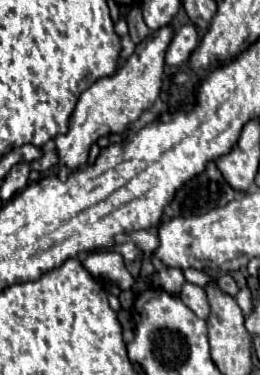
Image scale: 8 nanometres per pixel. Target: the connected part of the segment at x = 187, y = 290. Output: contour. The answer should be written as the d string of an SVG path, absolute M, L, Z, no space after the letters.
M185 282L181 292L179 292L179 298L185 306L189 306L199 318L207 318L209 314L209 302L207 302L207 294L201 286L197 284L191 284L191 282Z

